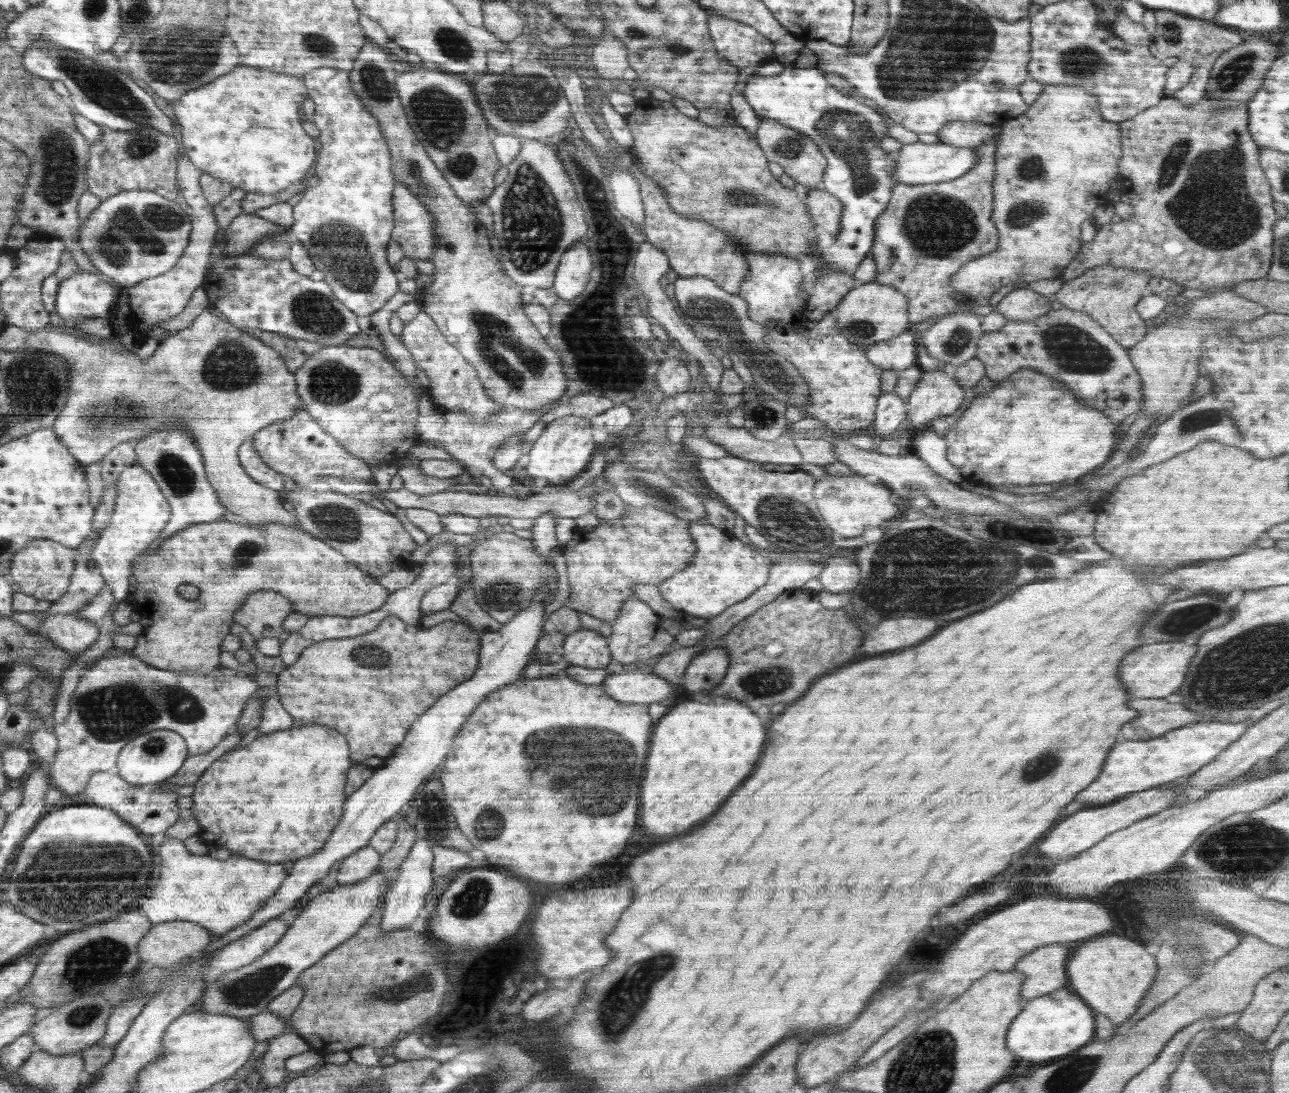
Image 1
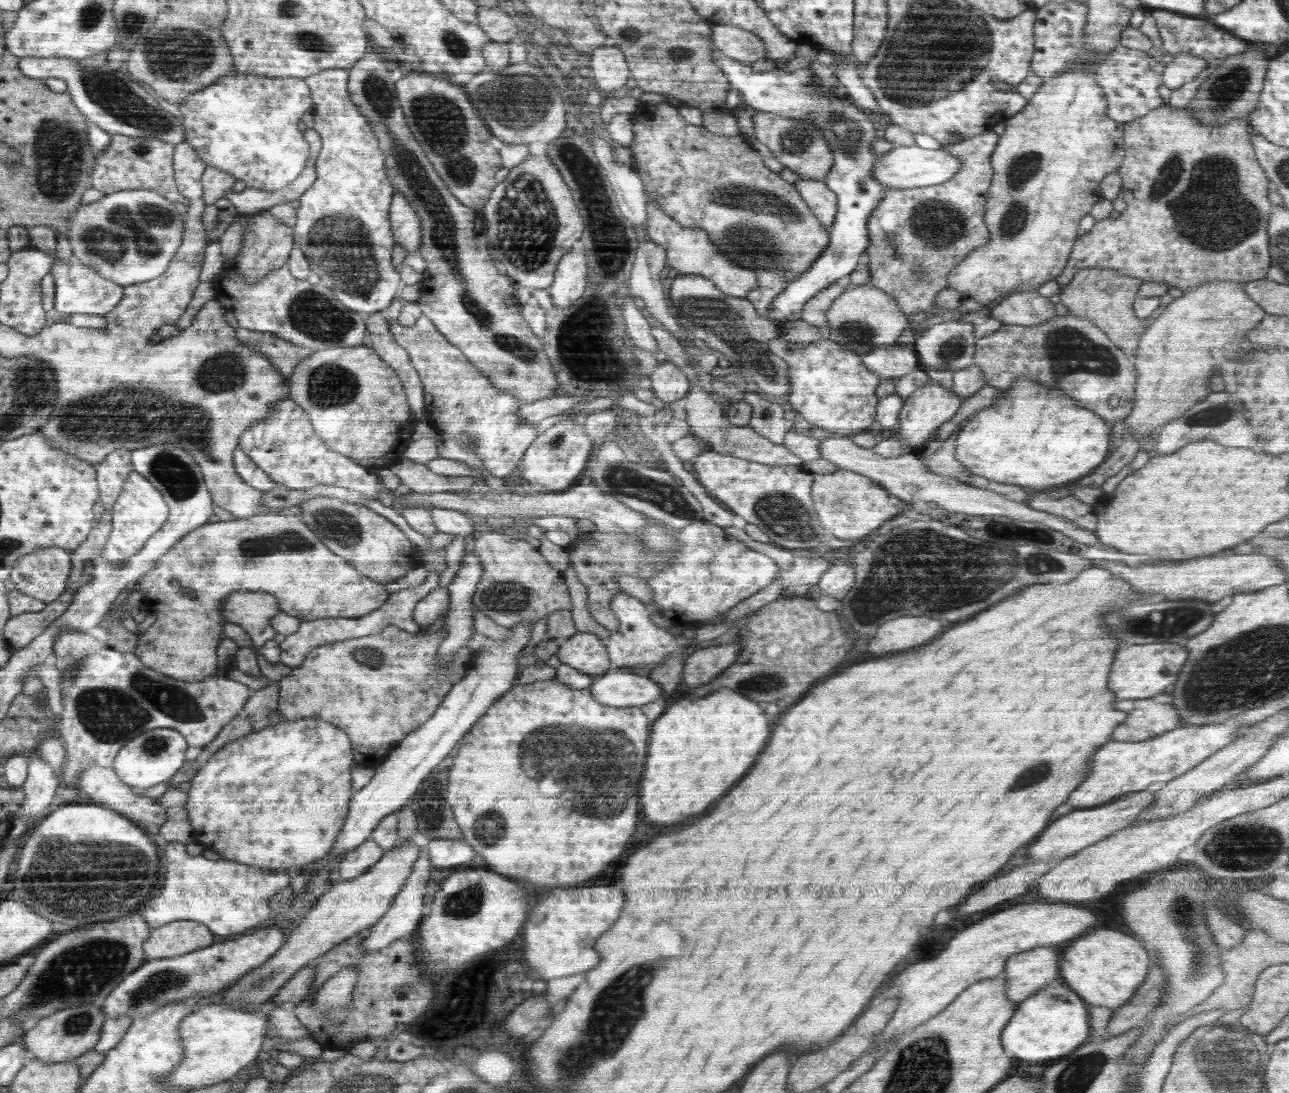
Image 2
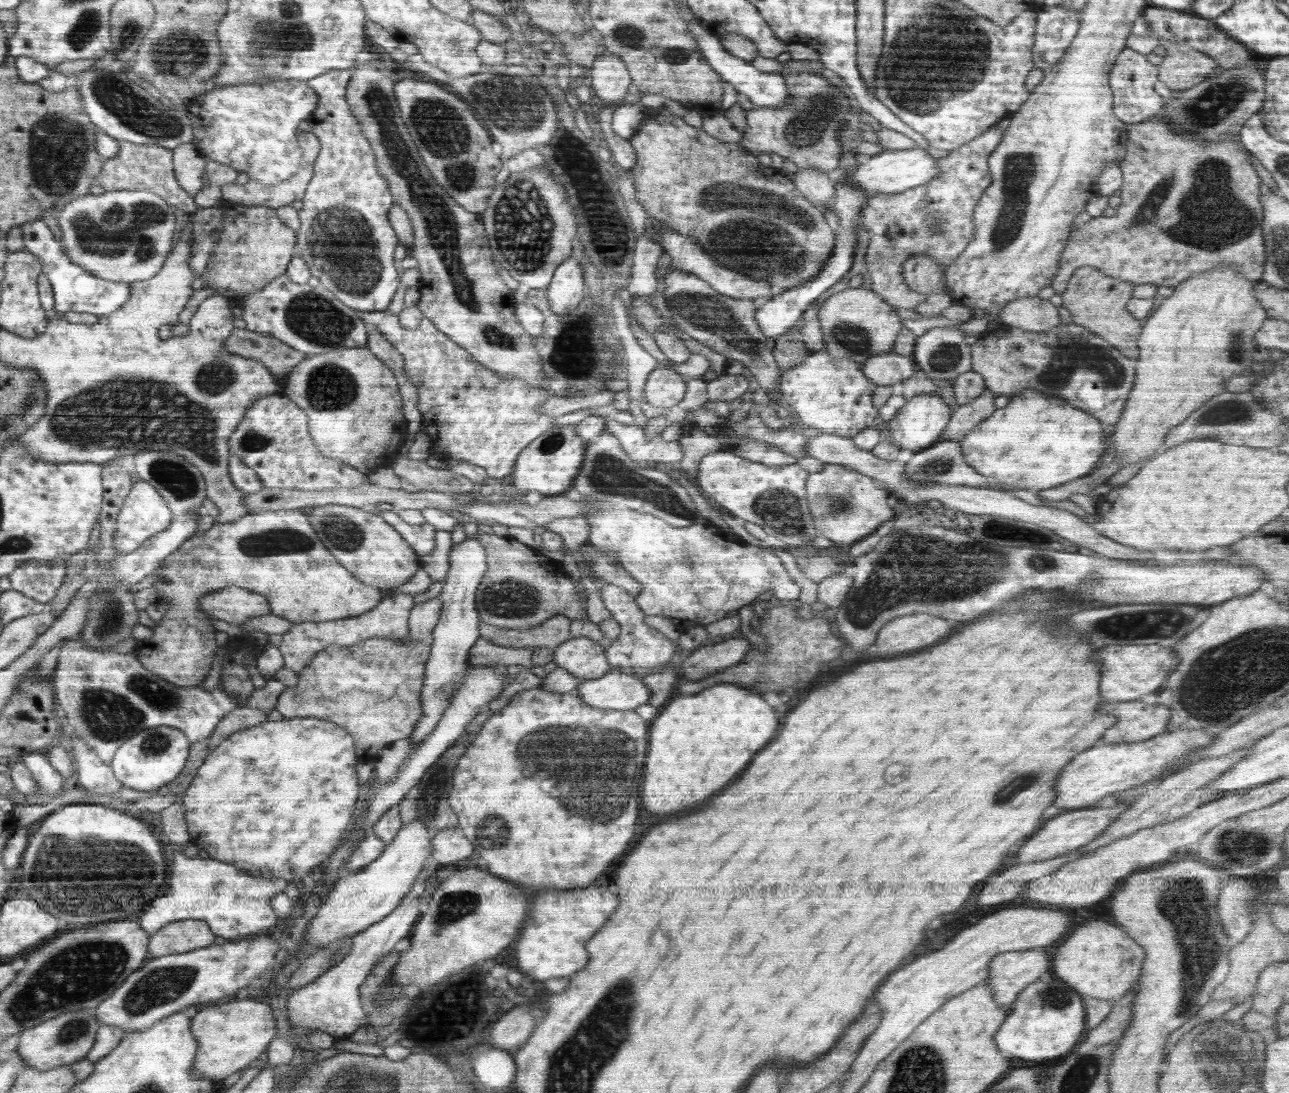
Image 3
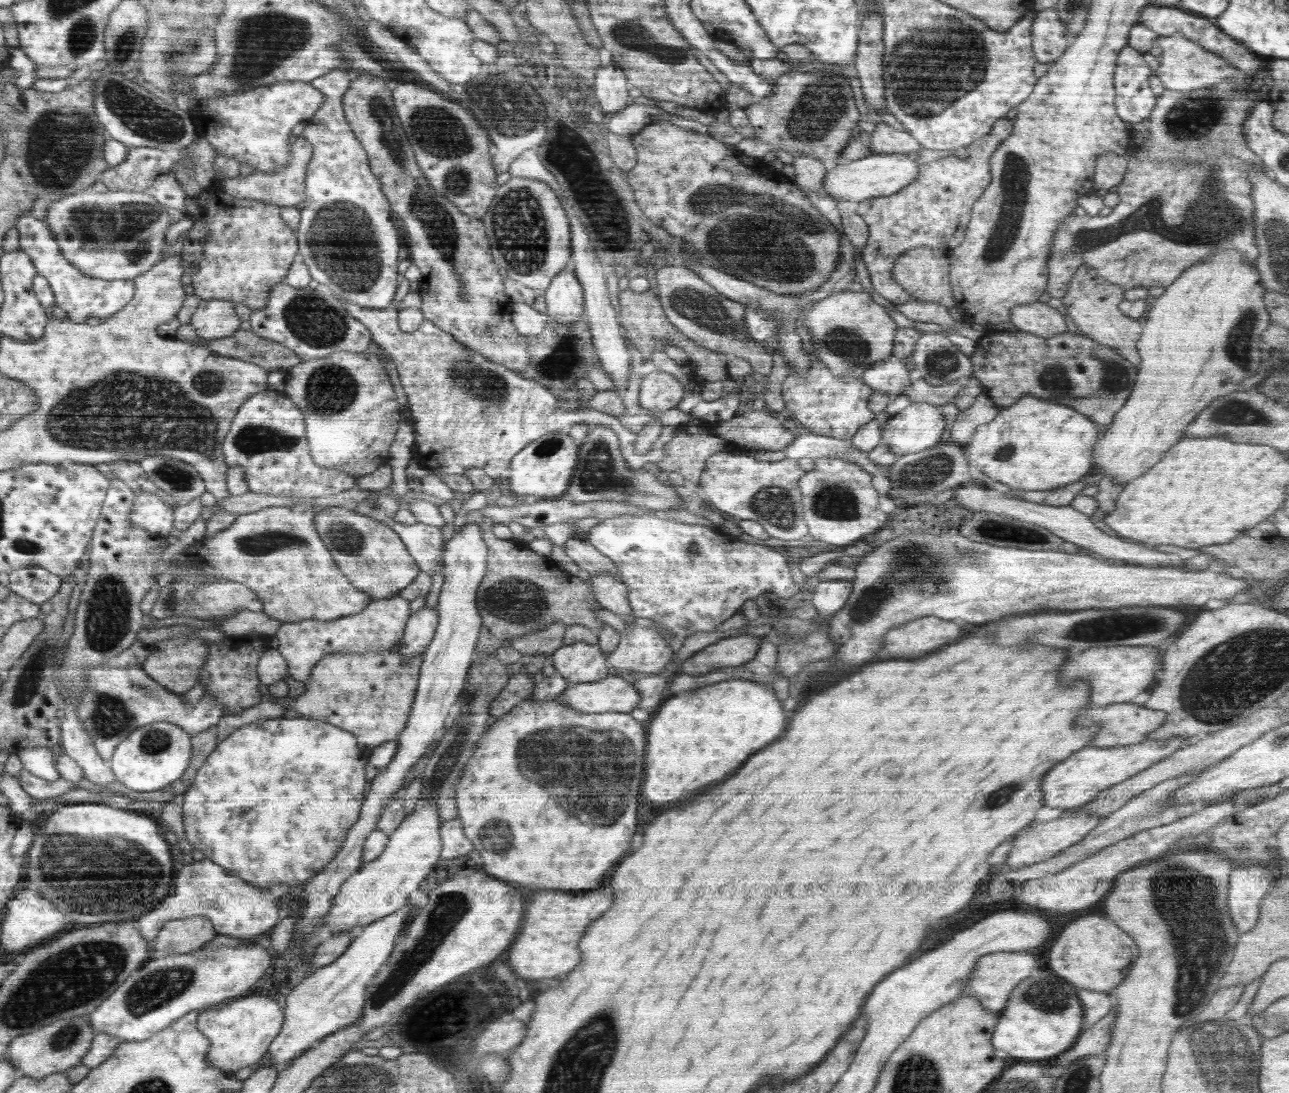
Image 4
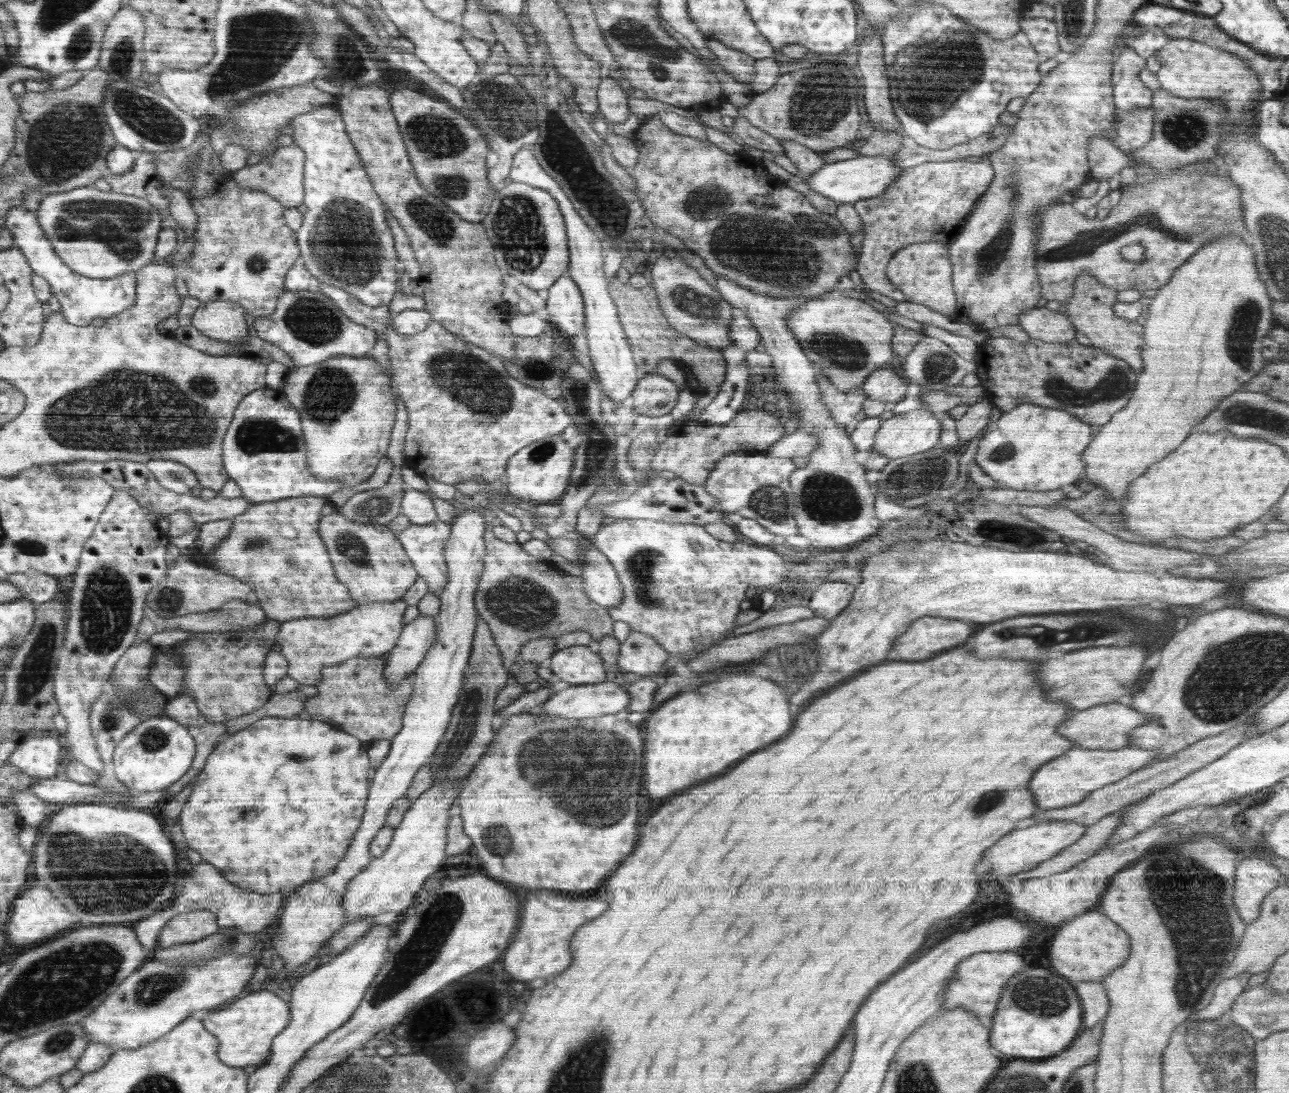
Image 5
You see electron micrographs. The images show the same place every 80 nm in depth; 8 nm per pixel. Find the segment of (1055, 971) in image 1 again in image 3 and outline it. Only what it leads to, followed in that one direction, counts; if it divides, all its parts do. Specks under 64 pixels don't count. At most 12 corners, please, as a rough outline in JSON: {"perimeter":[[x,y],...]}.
{"perimeter":[[1044,948],[990,960],[984,983],[1009,1007],[1051,970]]}

